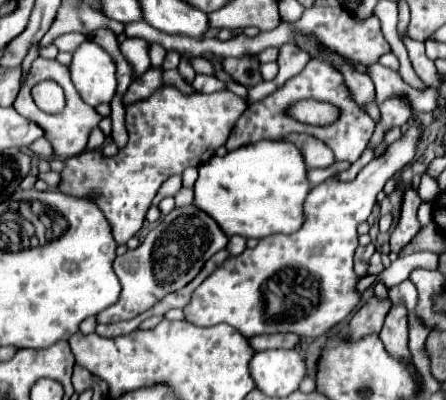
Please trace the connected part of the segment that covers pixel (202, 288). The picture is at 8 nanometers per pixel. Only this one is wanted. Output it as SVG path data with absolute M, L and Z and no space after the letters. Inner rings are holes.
M411 125L401 139L387 145L387 149L375 157L369 165L365 165L355 181L343 183L337 177L329 177L327 181L315 185L307 201L311 201L311 211L305 211L303 225L295 233L275 233L255 249L245 249L239 257L229 257L221 267L217 267L197 289L191 303L185 307L185 319L199 327L211 327L217 323L227 323L235 327L243 337L255 337L263 333L295 333L299 337L319 337L325 335L333 325L343 321L349 313L353 313L361 295L355 291L357 275L353 271L353 253L357 249L357 225L367 221L375 197L383 191L387 179L399 173L405 165L409 165L417 153L417 147L423 139L423 129Z

